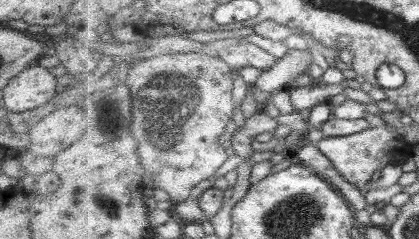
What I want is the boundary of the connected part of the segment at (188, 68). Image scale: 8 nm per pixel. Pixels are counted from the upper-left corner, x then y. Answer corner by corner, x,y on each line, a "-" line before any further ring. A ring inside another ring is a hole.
176,53
141,61
134,66
121,67
121,74
136,102
136,138
140,140
140,156
147,172
153,174
154,188
170,194
175,203
186,202
192,190
216,176
230,160
226,148
220,145
220,138
227,134
234,118
234,74
232,66
219,56
207,53

